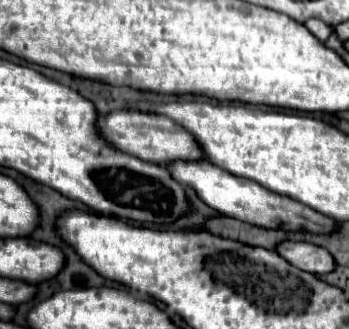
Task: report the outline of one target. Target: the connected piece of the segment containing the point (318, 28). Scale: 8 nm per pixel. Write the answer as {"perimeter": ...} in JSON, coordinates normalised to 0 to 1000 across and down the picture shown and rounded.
{"perimeter":[[[885,55],[880,67],[874,67],[874,79],[897,97],[897,109],[908,109],[920,128],[931,128],[937,116],[943,116],[943,103],[948,103],[948,79],[937,79],[926,61],[914,61],[914,55]]]}

